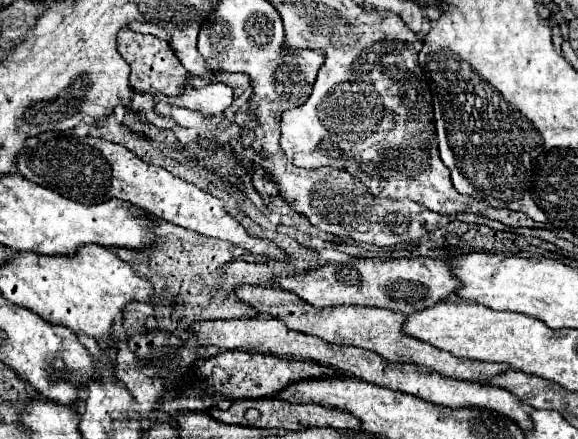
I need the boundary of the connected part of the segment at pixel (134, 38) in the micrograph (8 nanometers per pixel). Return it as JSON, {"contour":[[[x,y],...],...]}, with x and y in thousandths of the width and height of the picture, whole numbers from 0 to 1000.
{"contour":[[[211,66],[204,80],[204,116],[208,125],[225,144],[228,166],[225,166],[225,189],[235,207],[256,207],[256,212],[287,212],[287,216],[304,216],[311,212],[311,203],[329,189],[336,198],[353,194],[353,185],[346,180],[332,180],[325,175],[322,157],[315,153],[315,144],[304,134],[304,125],[298,121],[294,103],[284,89],[273,89],[266,80],[246,80],[246,75],[232,75],[225,66]]]}

